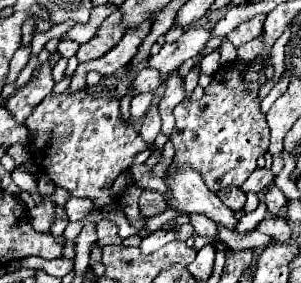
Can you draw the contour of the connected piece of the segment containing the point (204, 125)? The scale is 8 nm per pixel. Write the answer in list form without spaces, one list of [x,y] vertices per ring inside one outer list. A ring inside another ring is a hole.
[[[257,56],[251,62],[243,62],[243,60],[235,60],[229,62],[231,66],[221,66],[215,74],[211,84],[205,88],[205,96],[197,102],[189,102],[183,100],[177,108],[175,108],[175,128],[171,132],[171,142],[175,146],[175,164],[189,164],[193,170],[197,170],[207,188],[211,192],[217,192],[221,188],[227,186],[241,186],[249,174],[257,168],[257,158],[261,154],[267,152],[269,146],[269,128],[267,128],[267,120],[265,114],[261,114],[259,110],[259,88],[261,84],[267,82],[265,76],[265,66],[267,60],[263,56]],[[257,64],[263,64],[263,70],[257,70]]]

